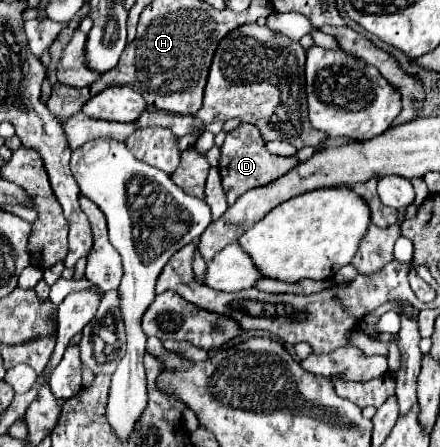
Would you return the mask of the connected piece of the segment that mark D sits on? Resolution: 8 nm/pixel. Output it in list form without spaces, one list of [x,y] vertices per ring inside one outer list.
[[[241,123],[235,131],[229,131],[225,137],[225,143],[221,147],[221,161],[219,161],[219,173],[223,179],[223,189],[227,195],[227,203],[233,205],[235,199],[239,195],[243,195],[249,189],[255,187],[263,187],[279,177],[283,177],[285,173],[289,173],[293,167],[299,165],[297,157],[279,157],[279,155],[271,155],[261,141],[259,129],[251,123]]]

